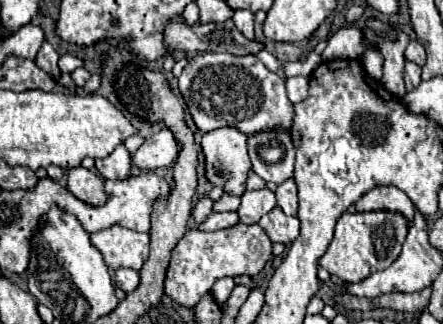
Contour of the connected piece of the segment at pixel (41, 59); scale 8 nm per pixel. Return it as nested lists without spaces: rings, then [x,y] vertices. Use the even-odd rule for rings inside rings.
[[[45,41],[45,43],[41,45],[37,57],[35,57],[35,63],[37,63],[45,73],[49,73],[53,79],[59,79],[61,71],[59,71],[59,67],[57,67],[57,59],[59,59],[57,51]]]

